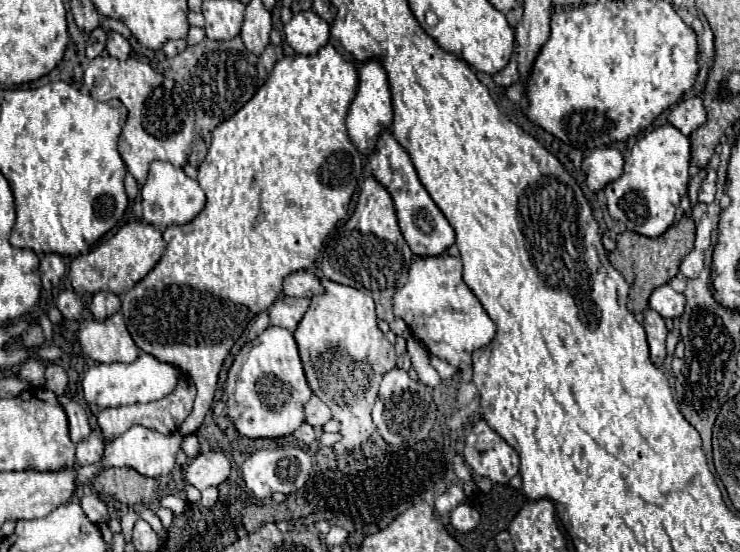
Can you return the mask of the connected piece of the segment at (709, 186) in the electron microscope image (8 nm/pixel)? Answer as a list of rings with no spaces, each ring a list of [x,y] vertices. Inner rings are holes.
[[[709,170],[707,178],[701,184],[701,192],[699,192],[699,202],[711,204],[715,198],[715,180],[717,180],[717,170]]]

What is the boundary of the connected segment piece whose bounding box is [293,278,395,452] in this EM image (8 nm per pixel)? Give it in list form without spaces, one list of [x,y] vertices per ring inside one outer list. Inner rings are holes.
[[[323,278],[327,292],[313,296],[305,312],[295,340],[307,372],[307,380],[315,396],[319,396],[341,422],[343,440],[333,448],[337,452],[363,446],[377,430],[371,420],[371,408],[379,392],[381,378],[395,368],[395,346],[383,336],[377,326],[373,298],[357,288],[335,284]]]

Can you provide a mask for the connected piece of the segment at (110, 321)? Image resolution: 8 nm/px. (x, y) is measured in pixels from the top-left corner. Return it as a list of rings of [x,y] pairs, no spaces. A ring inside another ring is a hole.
[[[121,312],[109,316],[103,322],[93,318],[83,320],[79,328],[79,344],[83,352],[99,364],[135,362],[141,352],[127,332]]]

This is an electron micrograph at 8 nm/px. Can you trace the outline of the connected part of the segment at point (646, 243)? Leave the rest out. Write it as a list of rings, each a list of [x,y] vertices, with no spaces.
[[[689,216],[675,222],[659,238],[647,238],[637,232],[629,232],[629,230],[617,236],[617,248],[613,252],[609,252],[609,262],[631,284],[629,302],[627,302],[627,308],[631,312],[643,312],[649,306],[651,292],[657,286],[671,282],[671,278],[679,272],[679,264],[683,262],[683,258],[693,250],[693,240],[695,240],[695,224]]]

